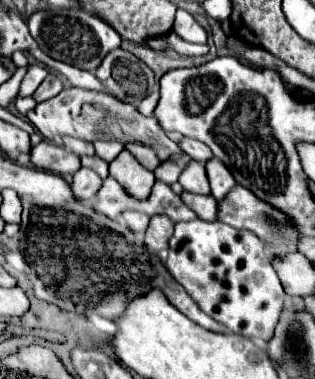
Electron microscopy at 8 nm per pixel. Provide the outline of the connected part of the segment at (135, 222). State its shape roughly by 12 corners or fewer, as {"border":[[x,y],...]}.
{"border":[[125,210],[125,220],[134,232],[145,231],[150,217]]}

